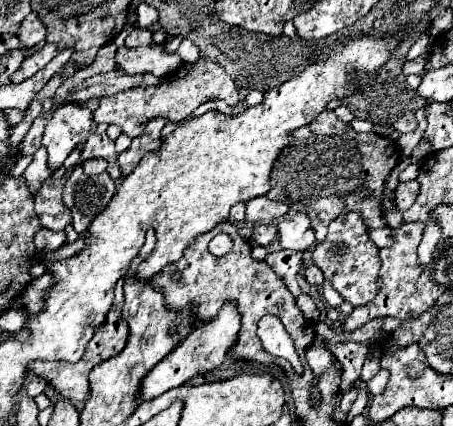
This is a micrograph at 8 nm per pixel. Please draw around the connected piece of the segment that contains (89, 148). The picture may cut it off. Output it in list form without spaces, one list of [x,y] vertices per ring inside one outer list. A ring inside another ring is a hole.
[[[91,133],[89,139],[85,141],[83,149],[81,149],[81,157],[79,157],[79,165],[87,159],[107,159],[109,165],[111,165],[111,177],[113,179],[119,179],[121,177],[121,171],[117,167],[117,153],[115,153],[115,143],[103,133],[103,135],[97,135],[97,133]]]

